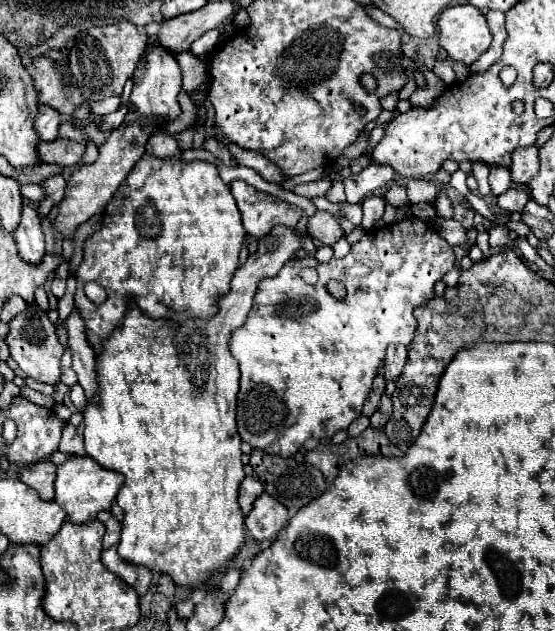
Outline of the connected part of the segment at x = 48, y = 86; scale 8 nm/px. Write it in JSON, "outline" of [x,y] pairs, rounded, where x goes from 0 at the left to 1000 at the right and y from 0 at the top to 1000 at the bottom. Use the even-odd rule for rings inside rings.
{"outline":[[[61,92],[47,111],[61,127],[72,165],[105,174],[112,184],[130,184],[137,168],[151,162],[137,136],[130,136],[130,146],[115,146],[115,120],[108,120],[108,111],[101,101],[94,101],[90,92]]]}

